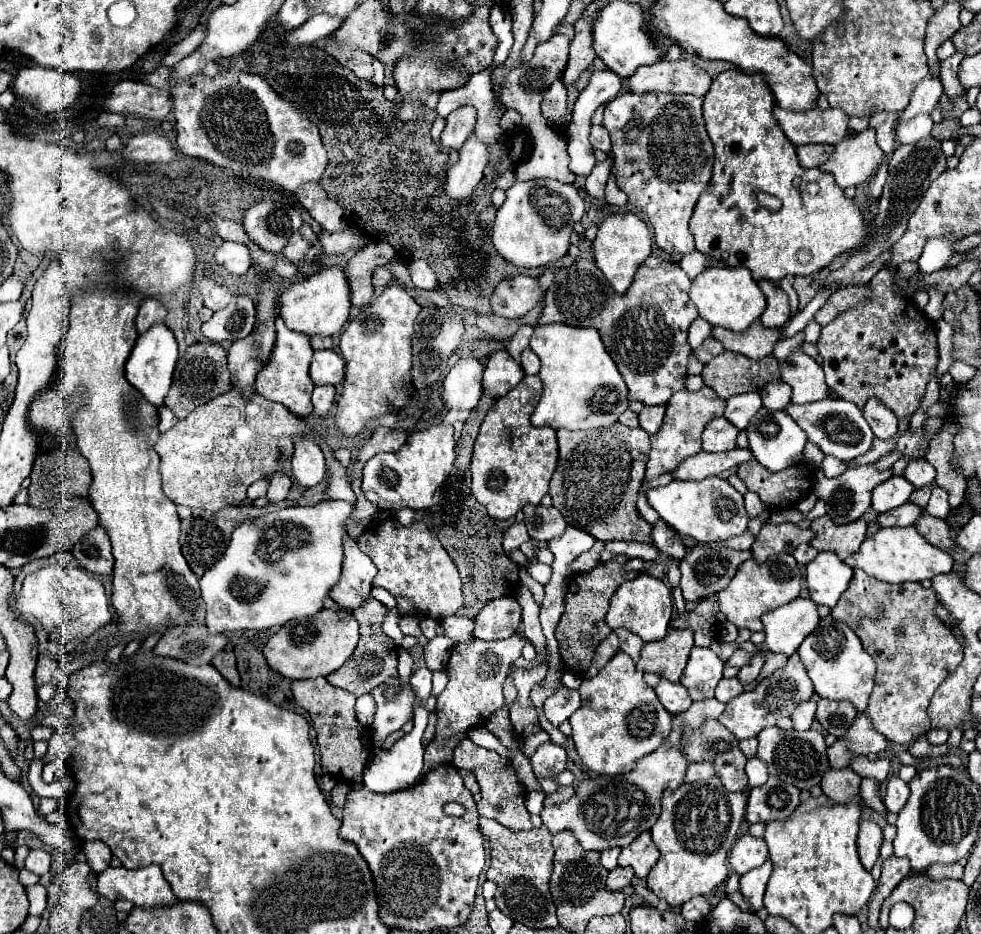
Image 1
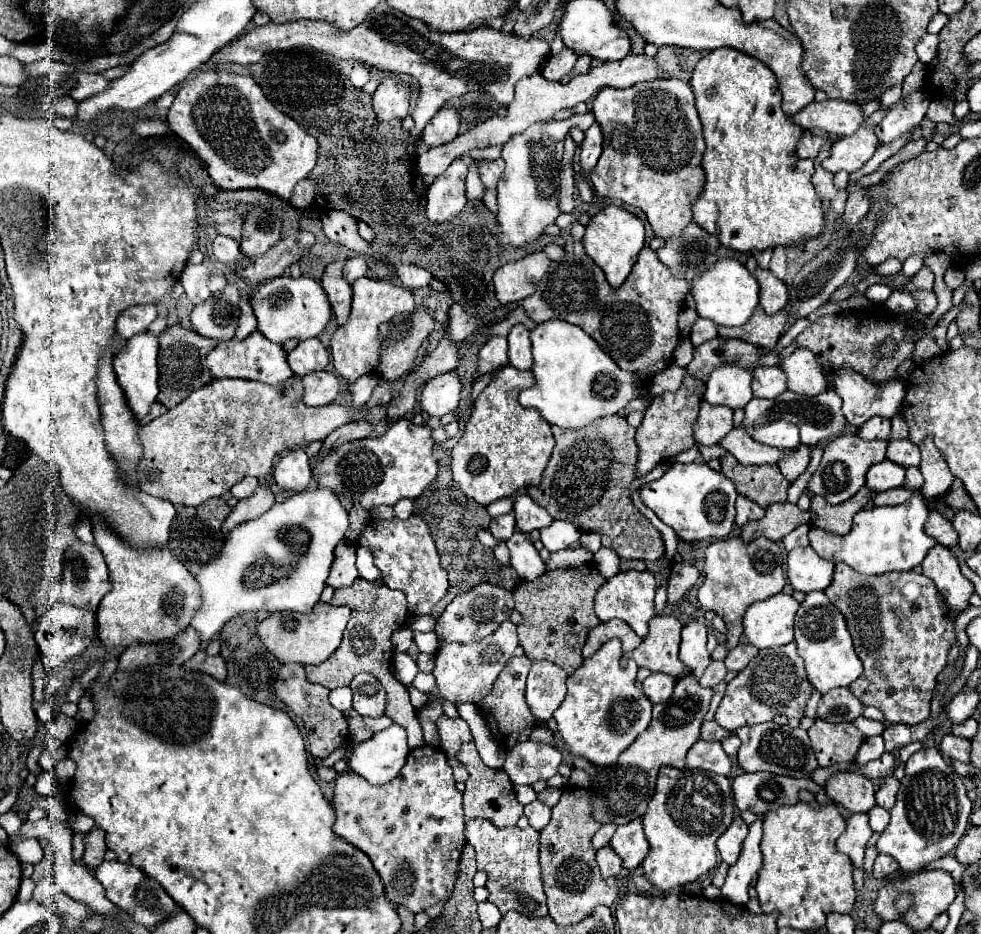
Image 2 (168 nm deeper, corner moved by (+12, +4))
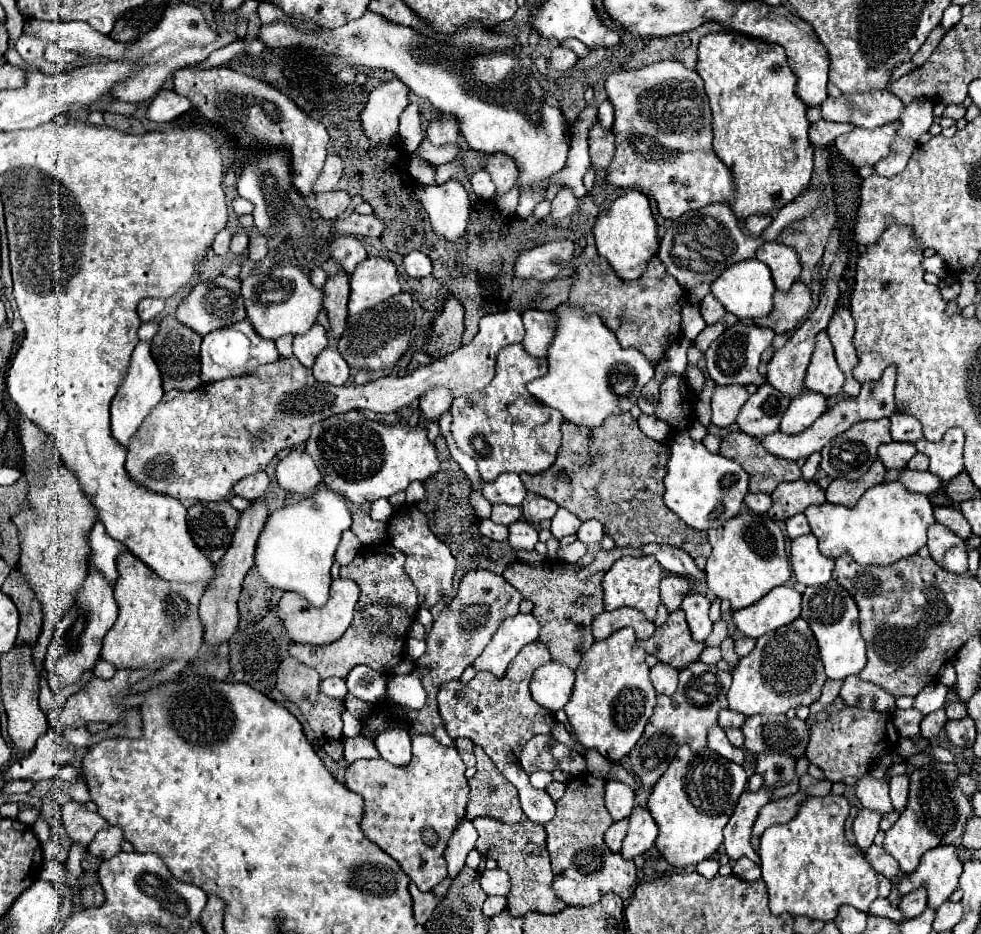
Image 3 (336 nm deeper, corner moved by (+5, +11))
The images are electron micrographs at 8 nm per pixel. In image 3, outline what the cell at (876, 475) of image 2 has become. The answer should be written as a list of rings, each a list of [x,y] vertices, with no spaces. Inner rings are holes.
[[[891,442],[885,446],[879,446],[879,458],[887,470],[905,470],[913,454],[917,454],[915,446],[905,442]]]

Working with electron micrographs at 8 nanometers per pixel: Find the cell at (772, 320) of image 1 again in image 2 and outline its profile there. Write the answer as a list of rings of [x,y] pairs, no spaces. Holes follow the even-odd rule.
[[[748,257],[746,267],[750,273],[754,273],[754,277],[760,283],[760,305],[768,315],[774,315],[778,311],[784,309],[786,301],[788,301],[788,287],[784,281],[776,279],[772,271],[760,269],[760,265],[756,263],[754,257]]]

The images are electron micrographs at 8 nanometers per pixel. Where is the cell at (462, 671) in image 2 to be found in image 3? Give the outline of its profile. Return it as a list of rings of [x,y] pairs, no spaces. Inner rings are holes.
[[[517,614],[507,618],[499,630],[493,634],[491,642],[483,650],[483,654],[471,664],[477,672],[489,670],[497,676],[505,674],[509,662],[517,652],[525,646],[535,642],[539,636],[539,624],[533,614]]]

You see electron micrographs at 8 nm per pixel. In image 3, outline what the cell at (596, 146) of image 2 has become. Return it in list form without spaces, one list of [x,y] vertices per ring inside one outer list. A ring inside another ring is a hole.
[[[609,100],[601,102],[599,112],[597,112],[597,120],[599,120],[599,124],[601,124],[601,126],[605,126],[607,130],[613,126],[613,106],[611,106],[611,102],[609,102]]]

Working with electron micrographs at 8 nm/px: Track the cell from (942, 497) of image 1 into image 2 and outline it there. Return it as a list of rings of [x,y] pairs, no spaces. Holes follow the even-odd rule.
[[[920,493],[910,497],[910,501],[892,507],[868,507],[854,515],[854,525],[846,535],[834,535],[820,527],[810,527],[810,547],[818,557],[832,563],[844,561],[854,571],[864,575],[882,575],[890,571],[912,571],[914,565],[920,565],[928,549],[936,543],[924,533],[924,523],[928,517],[928,507]]]

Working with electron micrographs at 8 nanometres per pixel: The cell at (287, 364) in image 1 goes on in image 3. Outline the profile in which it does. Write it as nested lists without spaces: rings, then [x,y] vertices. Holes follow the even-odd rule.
[[[243,320],[233,326],[225,326],[221,330],[213,330],[207,336],[203,336],[203,342],[201,342],[201,380],[207,384],[207,382],[223,380],[223,378],[231,378],[231,376],[243,376],[243,374],[249,374],[253,368],[257,368],[261,364],[277,362],[279,358],[281,356],[275,348],[275,342],[261,338],[253,330],[253,324],[249,320]]]

